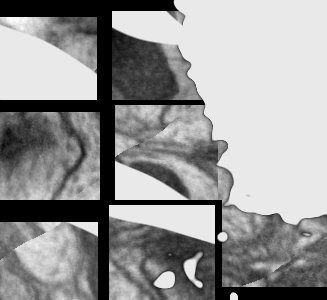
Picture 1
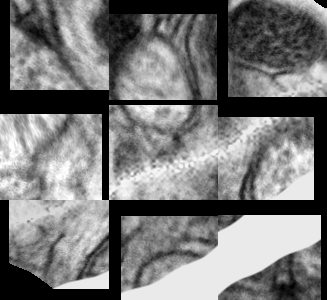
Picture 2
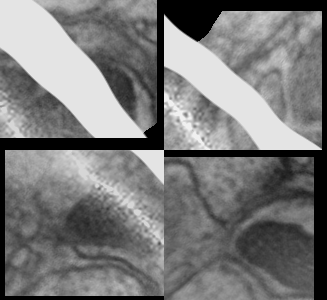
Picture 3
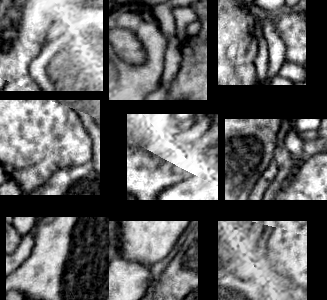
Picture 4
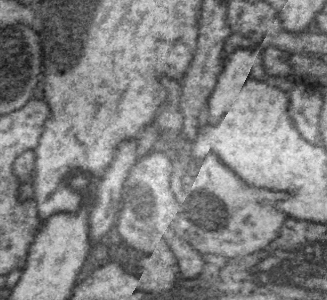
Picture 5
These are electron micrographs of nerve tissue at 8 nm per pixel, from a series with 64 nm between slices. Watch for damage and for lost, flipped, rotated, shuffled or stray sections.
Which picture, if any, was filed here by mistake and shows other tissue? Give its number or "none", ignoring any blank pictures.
5

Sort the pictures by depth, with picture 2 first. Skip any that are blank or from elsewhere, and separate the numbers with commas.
2, 1, 3, 4

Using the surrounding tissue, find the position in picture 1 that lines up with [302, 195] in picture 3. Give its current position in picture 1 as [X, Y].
[214, 180]

